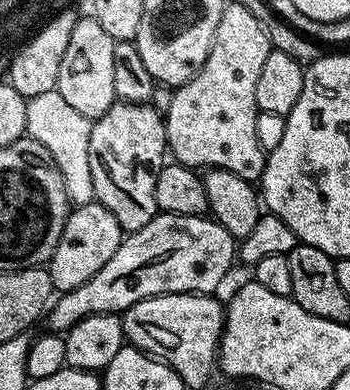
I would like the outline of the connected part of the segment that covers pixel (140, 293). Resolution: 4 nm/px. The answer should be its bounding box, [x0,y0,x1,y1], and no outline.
[45,214,237,332]

